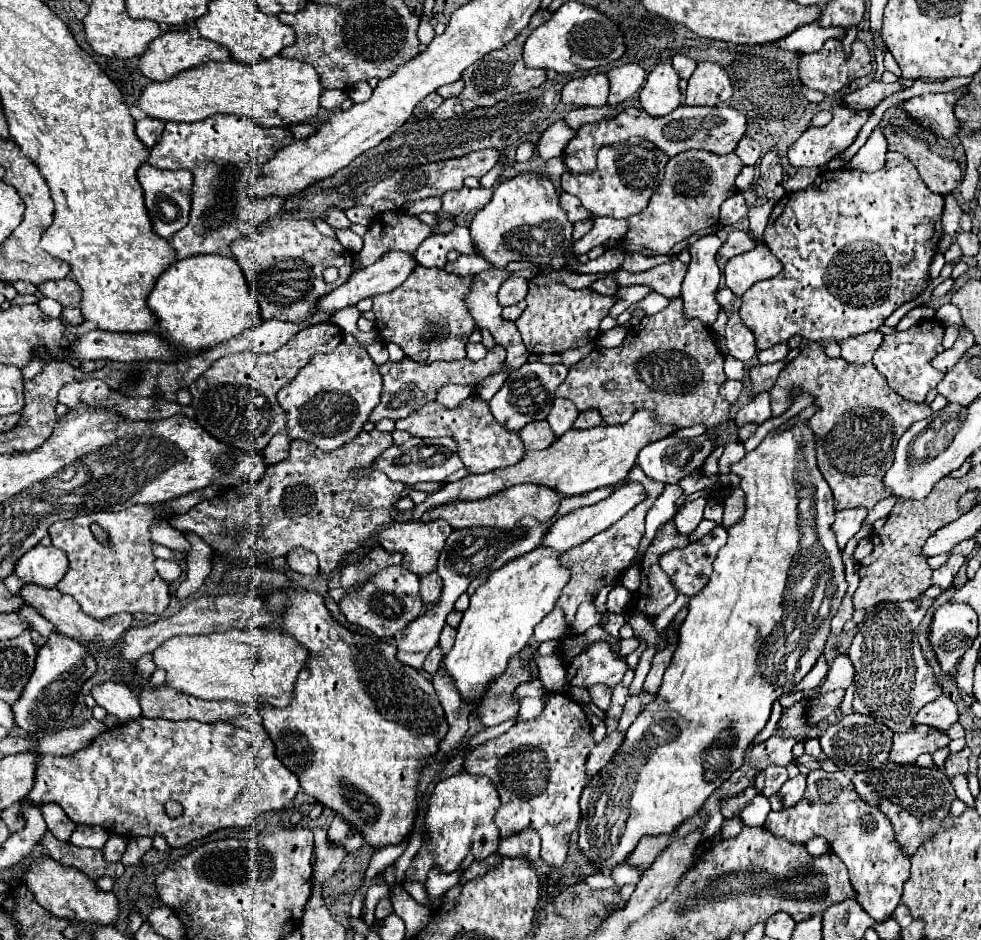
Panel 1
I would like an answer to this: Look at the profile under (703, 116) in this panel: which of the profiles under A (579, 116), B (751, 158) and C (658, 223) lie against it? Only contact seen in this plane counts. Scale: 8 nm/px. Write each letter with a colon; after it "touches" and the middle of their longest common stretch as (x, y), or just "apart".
A: touches (594, 122)
B: touches (737, 143)
C: touches (703, 149)

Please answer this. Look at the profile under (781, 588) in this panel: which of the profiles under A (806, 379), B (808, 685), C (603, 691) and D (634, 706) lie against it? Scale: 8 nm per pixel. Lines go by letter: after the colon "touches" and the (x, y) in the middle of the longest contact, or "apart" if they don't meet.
A: touches (819, 468)
B: touches (815, 663)
C: apart
D: touches (639, 713)

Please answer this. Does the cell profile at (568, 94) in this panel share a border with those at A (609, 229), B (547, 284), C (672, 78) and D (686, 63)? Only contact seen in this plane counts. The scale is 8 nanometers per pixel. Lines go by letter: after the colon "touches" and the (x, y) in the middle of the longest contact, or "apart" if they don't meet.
A: apart
B: apart
C: apart
D: apart

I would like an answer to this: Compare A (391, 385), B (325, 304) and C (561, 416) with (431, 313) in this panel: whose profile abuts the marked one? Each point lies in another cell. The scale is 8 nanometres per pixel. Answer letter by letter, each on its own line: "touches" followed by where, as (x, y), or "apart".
A: touches (433, 361)
B: touches (398, 285)
C: apart

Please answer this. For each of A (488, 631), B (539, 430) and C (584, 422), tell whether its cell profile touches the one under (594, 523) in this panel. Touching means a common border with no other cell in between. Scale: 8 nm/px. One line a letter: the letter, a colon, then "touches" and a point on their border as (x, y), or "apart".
A: touches (552, 548)
B: apart
C: apart

